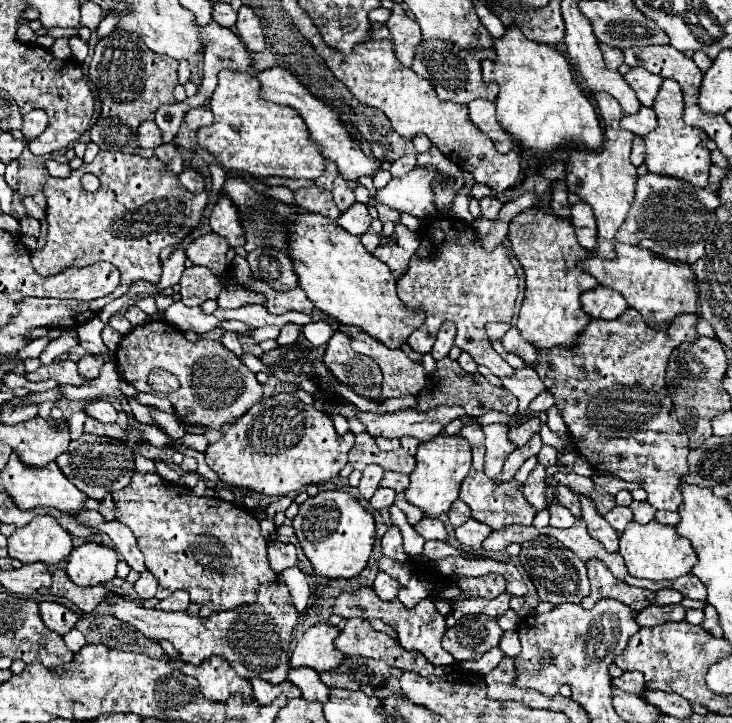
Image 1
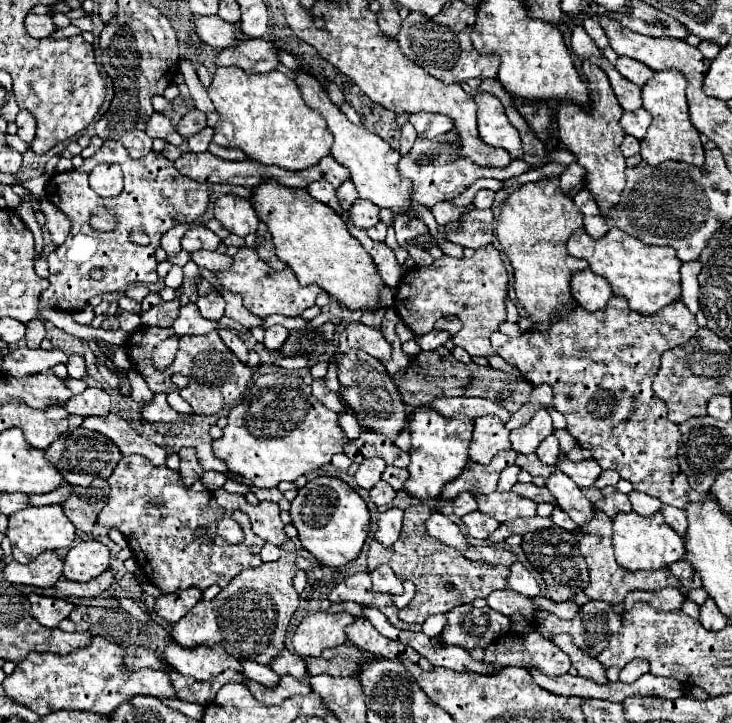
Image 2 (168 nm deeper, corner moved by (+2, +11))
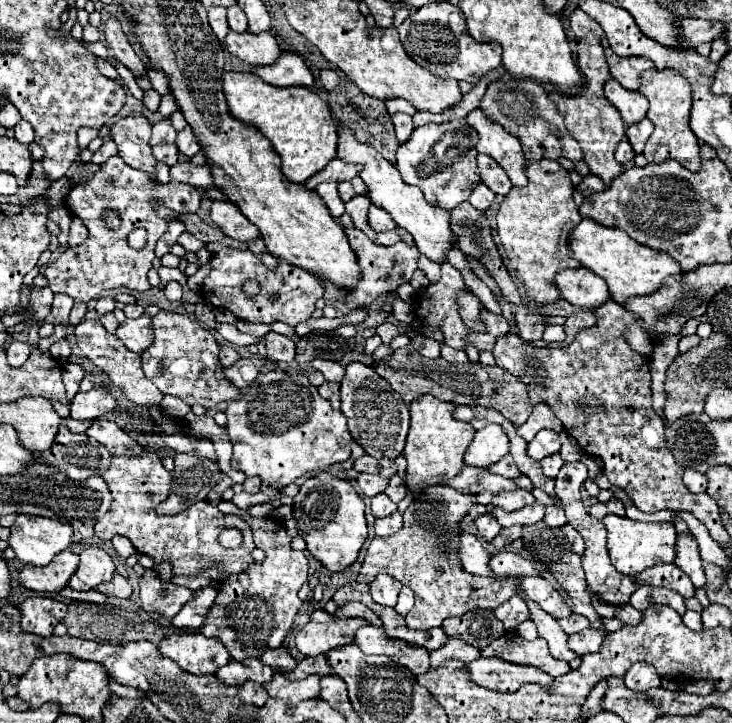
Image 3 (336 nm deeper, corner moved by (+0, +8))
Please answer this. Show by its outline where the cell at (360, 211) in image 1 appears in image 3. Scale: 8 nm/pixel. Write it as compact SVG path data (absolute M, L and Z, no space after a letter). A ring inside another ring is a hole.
M371 205L369 207L369 227L373 231L389 231L389 229L395 229L395 221L387 215L387 211Z

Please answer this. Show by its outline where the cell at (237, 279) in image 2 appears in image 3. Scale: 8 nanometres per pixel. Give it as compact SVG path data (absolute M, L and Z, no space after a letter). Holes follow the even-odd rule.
M223 247L219 253L213 255L211 273L203 279L203 287L201 287L201 297L205 297L205 301L209 301L213 307L231 311L243 321L251 321L251 323L283 321L291 327L311 317L311 313L315 311L315 301L323 297L323 293L325 287L309 271L303 271L289 263L279 263L275 271L269 271L259 261L259 257L253 255L249 249L231 249L231 247ZM245 279L259 281L261 291L257 299L247 299L243 295L241 285Z

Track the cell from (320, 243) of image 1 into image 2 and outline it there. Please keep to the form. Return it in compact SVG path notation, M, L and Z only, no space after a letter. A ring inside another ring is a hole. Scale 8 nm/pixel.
M265 180L253 190L253 208L259 220L267 226L275 254L285 262L301 284L319 284L333 300L349 310L379 310L379 292L383 280L373 258L363 246L349 236L347 224L329 206L313 200L305 188L285 188L275 180Z

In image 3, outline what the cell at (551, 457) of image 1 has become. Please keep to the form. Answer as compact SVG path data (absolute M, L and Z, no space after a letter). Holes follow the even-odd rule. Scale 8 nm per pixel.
M553 453L553 455L547 455L543 461L541 461L541 467L543 467L543 473L547 477L557 477L559 469L563 467L563 459L559 453Z

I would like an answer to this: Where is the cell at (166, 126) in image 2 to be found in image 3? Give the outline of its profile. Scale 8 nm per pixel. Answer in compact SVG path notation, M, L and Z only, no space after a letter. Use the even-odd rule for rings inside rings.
M163 119L163 121L157 121L153 125L153 135L151 135L151 141L149 145L155 147L159 143L175 143L175 129L171 125L171 119Z

